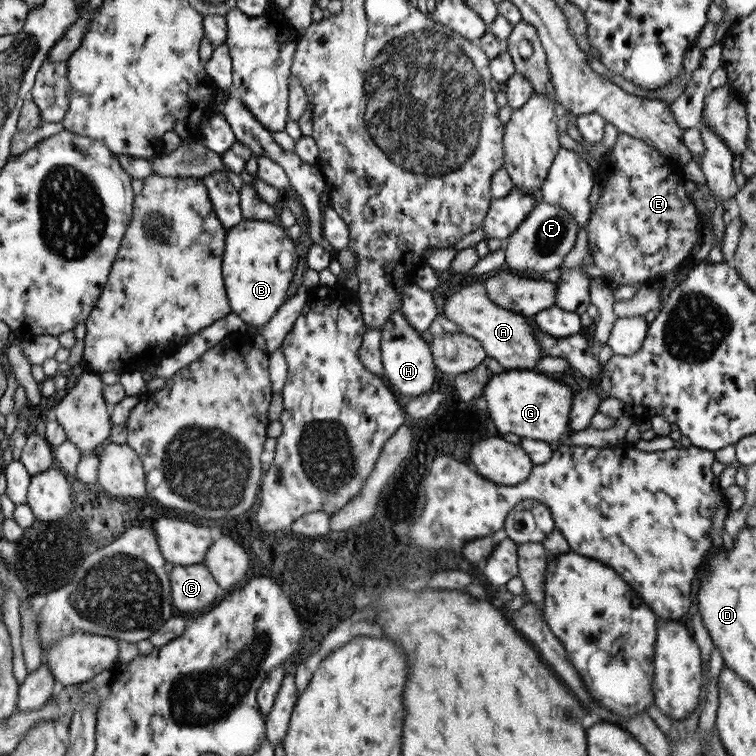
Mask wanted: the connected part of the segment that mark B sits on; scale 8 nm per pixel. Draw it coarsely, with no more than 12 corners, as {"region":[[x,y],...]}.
{"region":[[241,219],[220,271],[255,348],[286,299],[297,253],[285,229]]}

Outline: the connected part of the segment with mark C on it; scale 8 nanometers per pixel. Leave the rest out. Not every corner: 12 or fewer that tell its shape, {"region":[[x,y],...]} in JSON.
{"region":[[201,564],[168,573],[172,606],[208,610],[224,593]]}

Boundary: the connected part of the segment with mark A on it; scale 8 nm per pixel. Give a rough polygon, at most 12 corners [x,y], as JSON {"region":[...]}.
{"region":[[481,283],[443,314],[505,370],[546,356],[528,317],[493,304]]}

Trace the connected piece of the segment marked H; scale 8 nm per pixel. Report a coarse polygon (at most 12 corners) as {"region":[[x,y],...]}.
{"region":[[397,308],[380,328],[387,382],[405,396],[435,380],[428,344]]}

